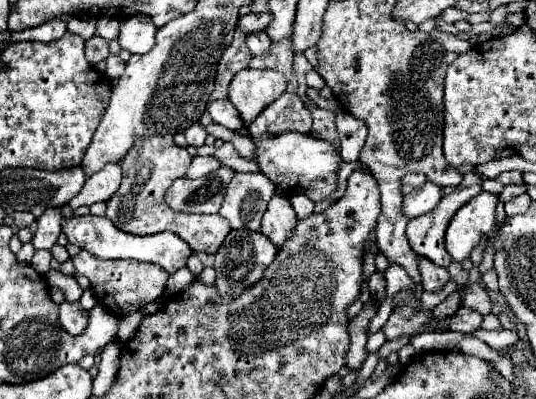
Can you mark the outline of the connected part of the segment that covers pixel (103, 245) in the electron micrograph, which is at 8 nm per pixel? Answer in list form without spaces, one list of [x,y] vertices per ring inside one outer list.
[[[72,215],[70,219],[62,219],[62,233],[68,237],[68,243],[78,245],[80,249],[90,251],[100,259],[134,259],[134,261],[148,261],[160,265],[166,273],[176,273],[180,267],[186,267],[186,259],[192,253],[190,245],[176,233],[156,233],[150,237],[134,237],[130,233],[122,233],[116,229],[106,217],[94,215]]]

